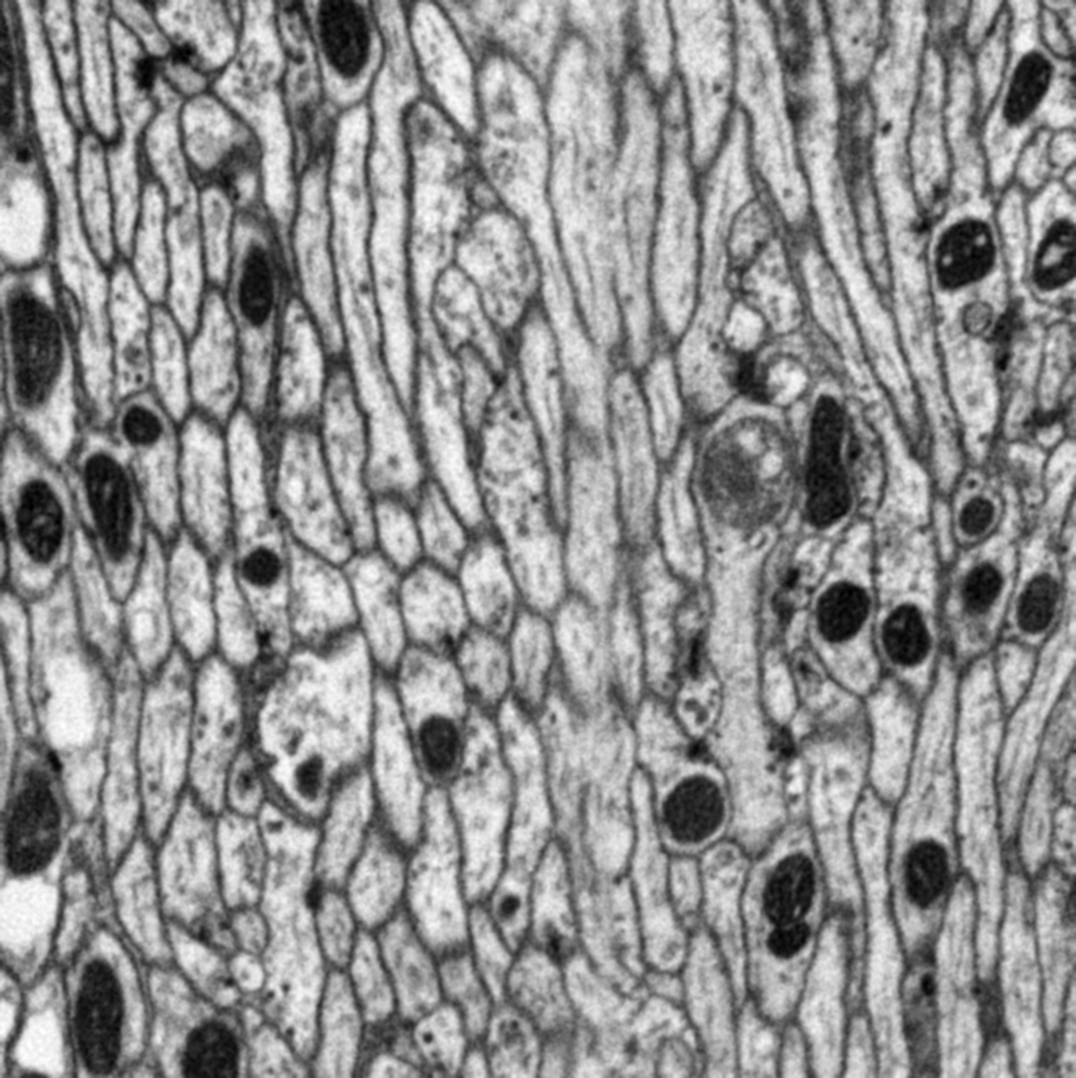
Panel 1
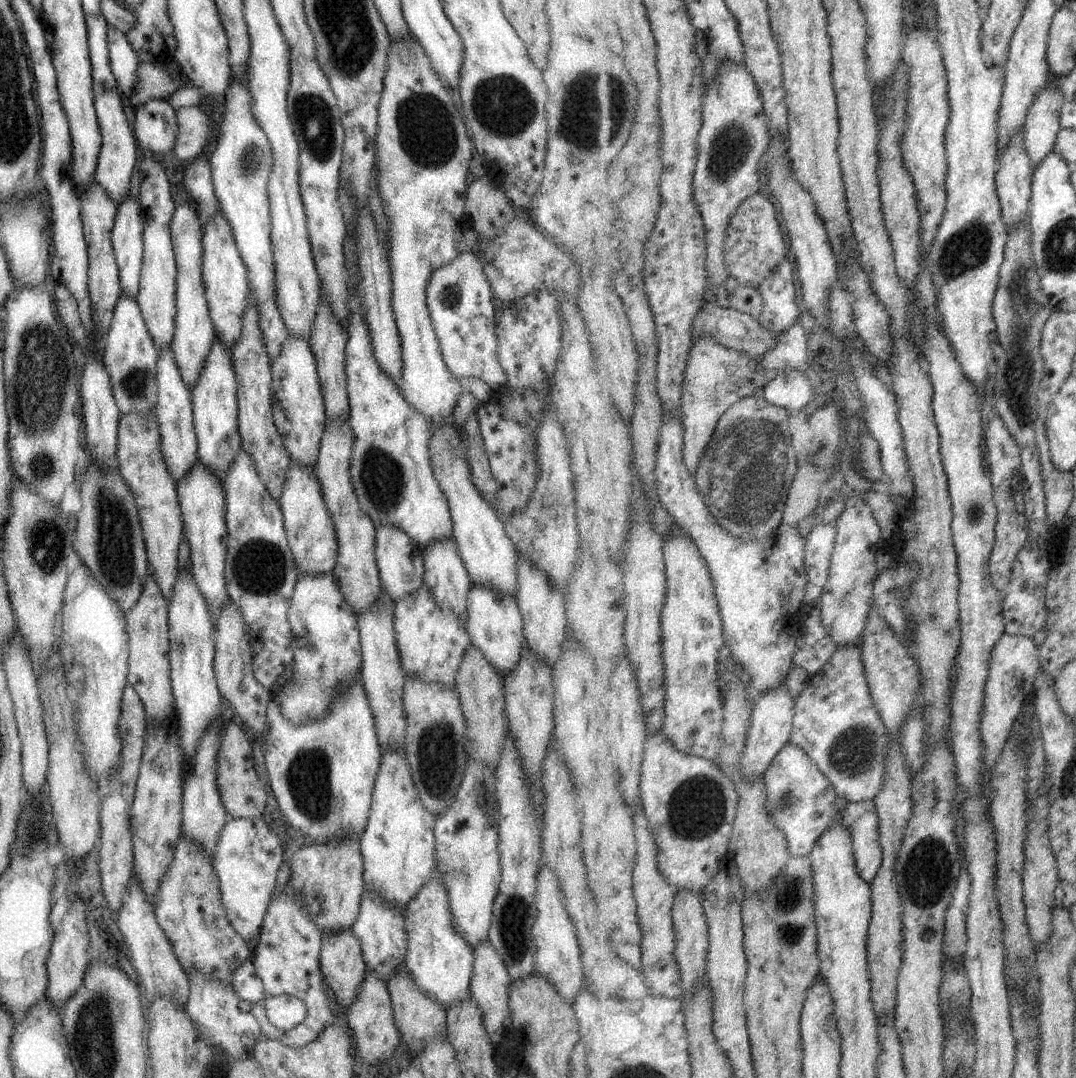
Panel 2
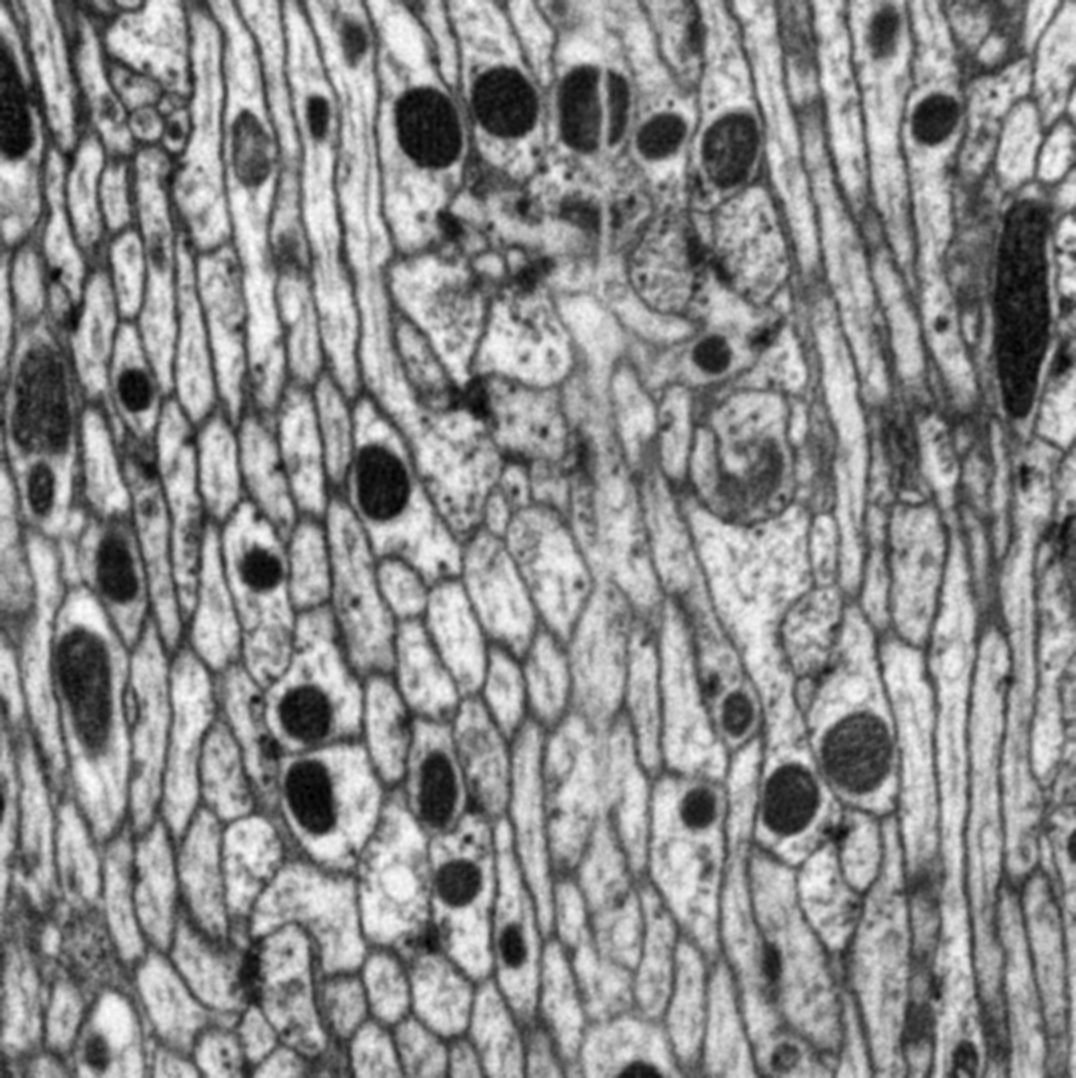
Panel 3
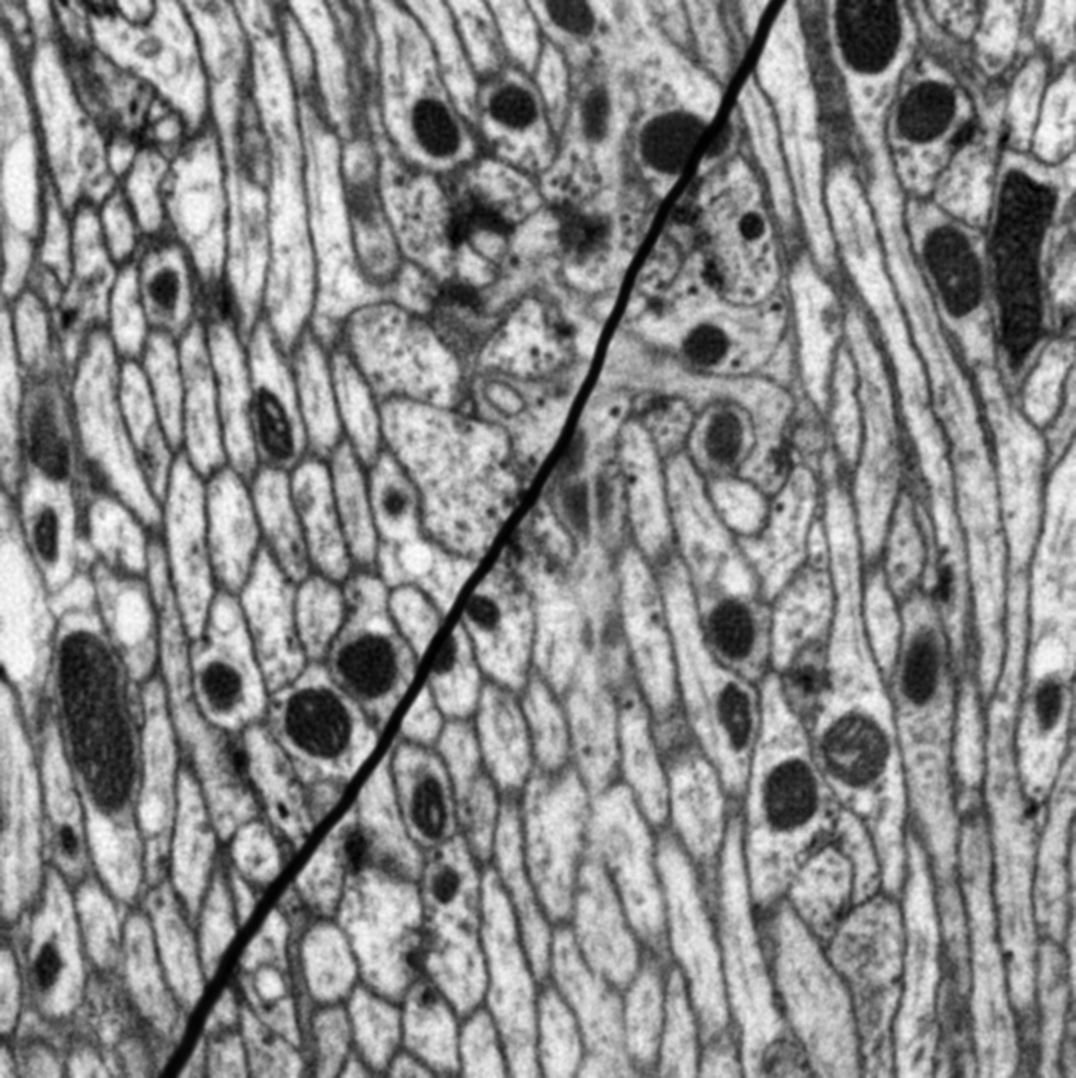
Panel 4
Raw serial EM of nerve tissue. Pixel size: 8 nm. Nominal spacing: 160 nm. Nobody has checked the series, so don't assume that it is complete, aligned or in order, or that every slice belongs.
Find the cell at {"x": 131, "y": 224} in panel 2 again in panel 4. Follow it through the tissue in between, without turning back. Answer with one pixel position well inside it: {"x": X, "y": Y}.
{"x": 128, "y": 327}

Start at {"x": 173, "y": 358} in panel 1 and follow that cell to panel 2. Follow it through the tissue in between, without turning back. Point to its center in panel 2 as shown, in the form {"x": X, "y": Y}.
{"x": 173, "y": 410}

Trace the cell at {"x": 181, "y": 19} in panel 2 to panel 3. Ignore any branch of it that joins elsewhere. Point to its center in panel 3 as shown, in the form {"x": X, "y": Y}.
{"x": 197, "y": 190}

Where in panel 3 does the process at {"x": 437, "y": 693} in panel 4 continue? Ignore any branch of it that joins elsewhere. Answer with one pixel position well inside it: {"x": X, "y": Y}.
{"x": 450, "y": 621}

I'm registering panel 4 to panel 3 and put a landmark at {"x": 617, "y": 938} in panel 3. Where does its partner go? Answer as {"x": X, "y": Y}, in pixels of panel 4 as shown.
{"x": 611, "y": 935}

